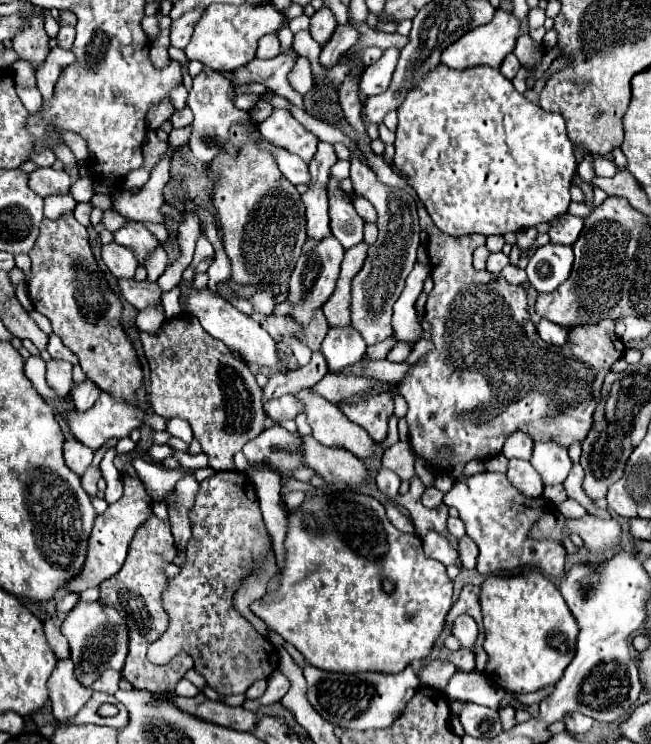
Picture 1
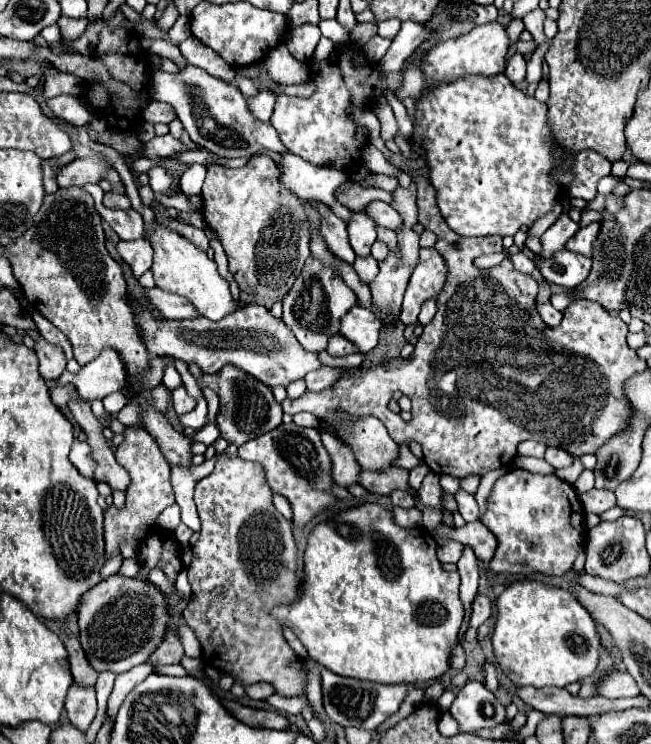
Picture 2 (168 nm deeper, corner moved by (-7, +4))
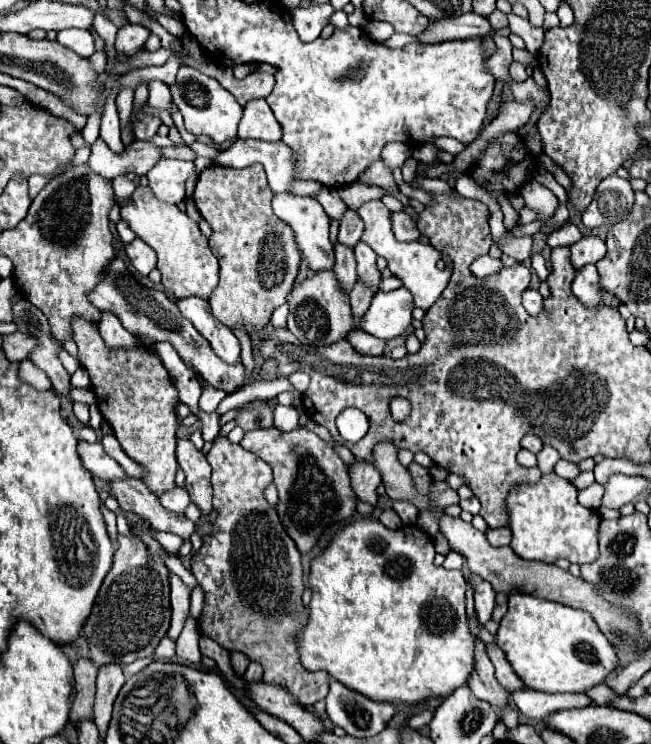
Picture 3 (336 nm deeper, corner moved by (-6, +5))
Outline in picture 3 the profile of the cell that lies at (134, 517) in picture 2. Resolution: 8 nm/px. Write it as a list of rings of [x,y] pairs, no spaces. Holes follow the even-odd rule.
[[[82,316],[72,318],[72,338],[78,344],[78,360],[90,376],[98,408],[112,426],[122,450],[146,468],[144,482],[148,482],[148,488],[156,496],[174,488],[174,474],[178,468],[176,430],[180,424],[176,406],[180,400],[160,356],[144,346],[108,348],[100,338],[98,324]]]

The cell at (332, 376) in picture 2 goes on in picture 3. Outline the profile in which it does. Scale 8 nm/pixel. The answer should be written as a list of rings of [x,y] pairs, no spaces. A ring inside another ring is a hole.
[[[298,370],[298,372],[290,374],[290,376],[288,376],[288,380],[290,380],[290,384],[292,384],[298,392],[304,392],[304,390],[308,388],[308,380],[310,380],[310,376],[308,376],[306,372]]]

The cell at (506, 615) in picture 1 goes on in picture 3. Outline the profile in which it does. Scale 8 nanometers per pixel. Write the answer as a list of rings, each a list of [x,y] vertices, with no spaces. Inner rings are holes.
[[[510,594],[508,614],[500,620],[496,644],[506,652],[520,680],[542,692],[586,692],[620,666],[612,644],[588,612],[530,594]]]

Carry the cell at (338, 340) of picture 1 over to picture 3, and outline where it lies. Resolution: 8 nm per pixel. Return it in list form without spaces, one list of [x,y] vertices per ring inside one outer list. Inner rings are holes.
[[[404,286],[392,292],[378,292],[362,318],[360,328],[384,340],[402,336],[412,322],[412,310],[414,300]]]

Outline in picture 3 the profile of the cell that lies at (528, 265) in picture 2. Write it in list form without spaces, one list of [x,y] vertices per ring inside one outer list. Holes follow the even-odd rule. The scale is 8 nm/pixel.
[[[506,230],[506,234],[496,240],[496,244],[504,254],[516,258],[518,262],[524,262],[532,250],[532,236],[514,236],[512,230]]]

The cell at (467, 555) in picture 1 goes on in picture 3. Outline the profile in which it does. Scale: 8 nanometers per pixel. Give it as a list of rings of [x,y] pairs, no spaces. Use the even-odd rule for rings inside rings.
[[[496,528],[496,530],[486,530],[486,538],[492,546],[508,546],[512,540],[510,528]]]

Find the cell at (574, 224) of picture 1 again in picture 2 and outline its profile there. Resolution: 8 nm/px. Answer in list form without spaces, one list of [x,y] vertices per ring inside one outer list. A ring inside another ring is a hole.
[[[589,223],[587,227],[581,227],[569,241],[567,241],[567,249],[569,251],[575,251],[575,253],[581,253],[581,255],[587,255],[591,253],[591,245],[595,241],[599,233],[599,223]]]

